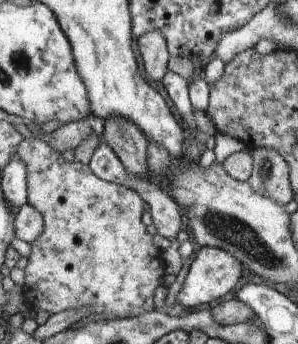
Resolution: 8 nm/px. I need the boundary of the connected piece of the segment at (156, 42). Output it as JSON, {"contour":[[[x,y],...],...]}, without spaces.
{"contour":[[[161,31],[144,34],[138,42],[138,50],[142,56],[144,72],[149,81],[163,82],[168,73],[171,60],[168,42]]]}

